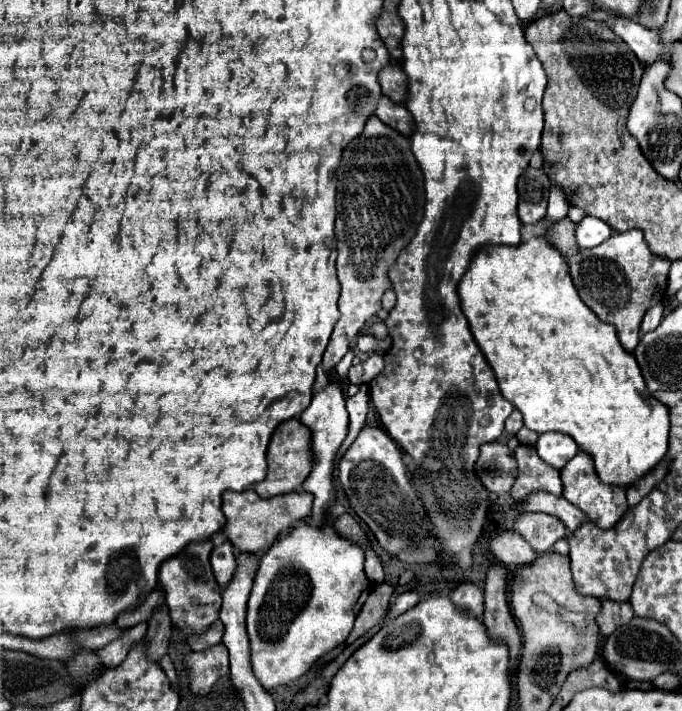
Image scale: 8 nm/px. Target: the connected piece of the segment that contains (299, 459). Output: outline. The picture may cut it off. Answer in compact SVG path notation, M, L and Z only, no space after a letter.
M297 417L281 423L275 429L271 443L269 443L269 449L267 449L267 463L269 463L269 473L267 473L265 481L261 481L253 487L265 499L299 489L301 483L305 481L305 477L311 473L313 451L309 449L309 429L305 429L305 425L301 425Z

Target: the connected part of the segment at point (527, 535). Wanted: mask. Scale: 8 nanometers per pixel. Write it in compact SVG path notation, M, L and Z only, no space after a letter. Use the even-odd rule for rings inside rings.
M523 513L513 527L539 555L567 535L565 525L547 513Z

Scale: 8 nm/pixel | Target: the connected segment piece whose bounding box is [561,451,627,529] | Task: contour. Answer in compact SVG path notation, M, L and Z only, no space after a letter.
M581 451L561 469L561 481L563 481L563 497L573 505L577 505L581 511L585 511L587 519L595 523L599 529L611 529L627 511L625 487L601 483L597 473L593 473L593 459L585 457L585 453Z

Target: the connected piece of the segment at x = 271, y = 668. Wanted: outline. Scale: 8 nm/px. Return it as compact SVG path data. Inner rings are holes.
M305 523L295 525L261 555L261 563L247 603L247 635L253 675L267 691L299 679L319 657L345 643L353 629L353 621L371 591L363 563L363 549L347 537L341 537L337 529L327 523L319 527Z

